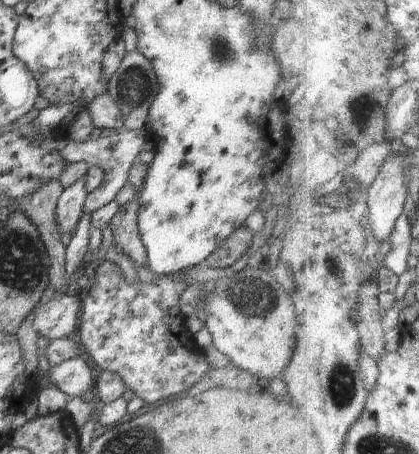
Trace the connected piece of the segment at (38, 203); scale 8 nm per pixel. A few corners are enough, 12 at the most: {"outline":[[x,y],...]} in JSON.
{"outline":[[44,182],[25,195],[23,212],[51,261],[49,284],[66,294],[66,241],[54,218],[64,186]]}

